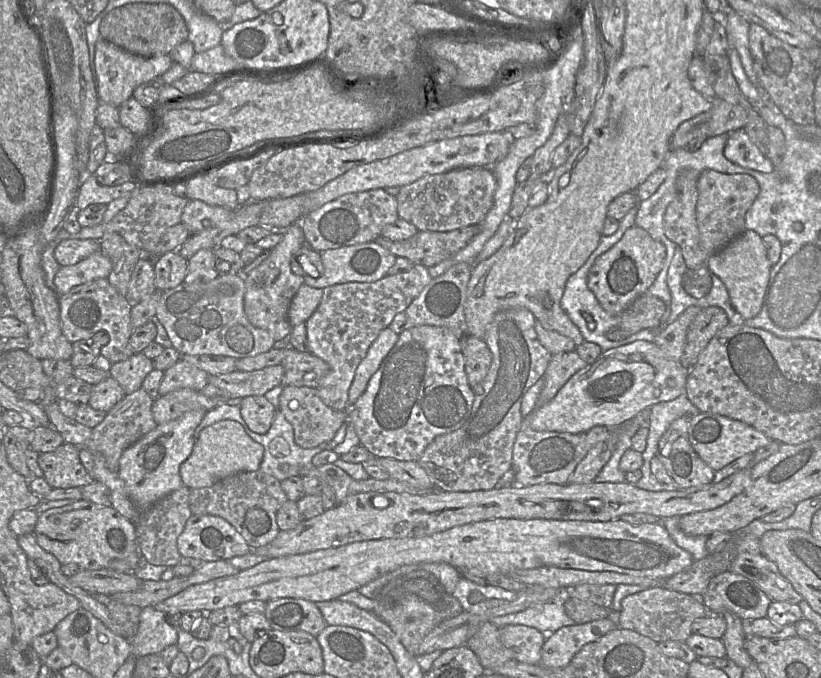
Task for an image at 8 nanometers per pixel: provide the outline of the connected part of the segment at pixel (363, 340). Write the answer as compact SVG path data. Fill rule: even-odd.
M416 264L407 271L386 275L375 282L347 282L322 289L321 301L306 320L305 326L310 353L329 365L327 375L315 388L324 404L334 410L345 411L356 368L369 346L431 279L428 268Z

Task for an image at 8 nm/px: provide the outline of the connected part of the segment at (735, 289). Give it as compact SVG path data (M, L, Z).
M746 229L723 249L709 256L705 265L724 283L732 306L742 319L748 320L760 313L772 267L762 237Z

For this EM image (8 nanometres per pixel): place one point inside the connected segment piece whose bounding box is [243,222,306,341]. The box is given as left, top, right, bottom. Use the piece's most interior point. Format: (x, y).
(269, 288)

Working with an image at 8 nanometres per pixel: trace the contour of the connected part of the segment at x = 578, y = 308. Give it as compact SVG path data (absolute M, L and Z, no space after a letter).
M638 204L633 207L620 221L616 232L610 236L601 236L601 239L594 250L589 256L586 262L572 274L566 282L563 296L560 301L561 308L566 312L571 321L579 328L584 340L586 342L596 343L603 352L616 348L621 345L631 343L636 340L645 340L653 342L655 338L656 329L644 329L622 340L610 340L607 338L607 332L616 325L616 315L611 315L606 312L599 304L597 298L593 292L589 289L587 283L587 277L590 268L593 266L595 260L603 253L608 251L613 245L615 245L621 237L624 235L627 229L635 225L635 219L638 213Z

